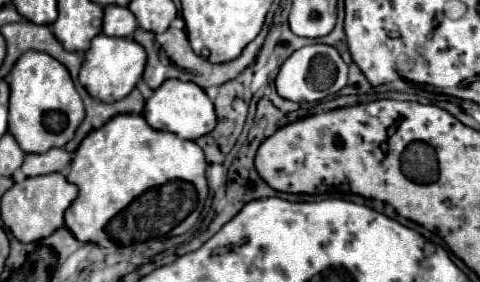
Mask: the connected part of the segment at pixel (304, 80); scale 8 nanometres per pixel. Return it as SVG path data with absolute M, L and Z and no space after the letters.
M315 43L297 49L283 65L275 79L277 93L289 101L321 101L335 95L339 89L347 85L347 65L341 59L339 51L331 45Z

